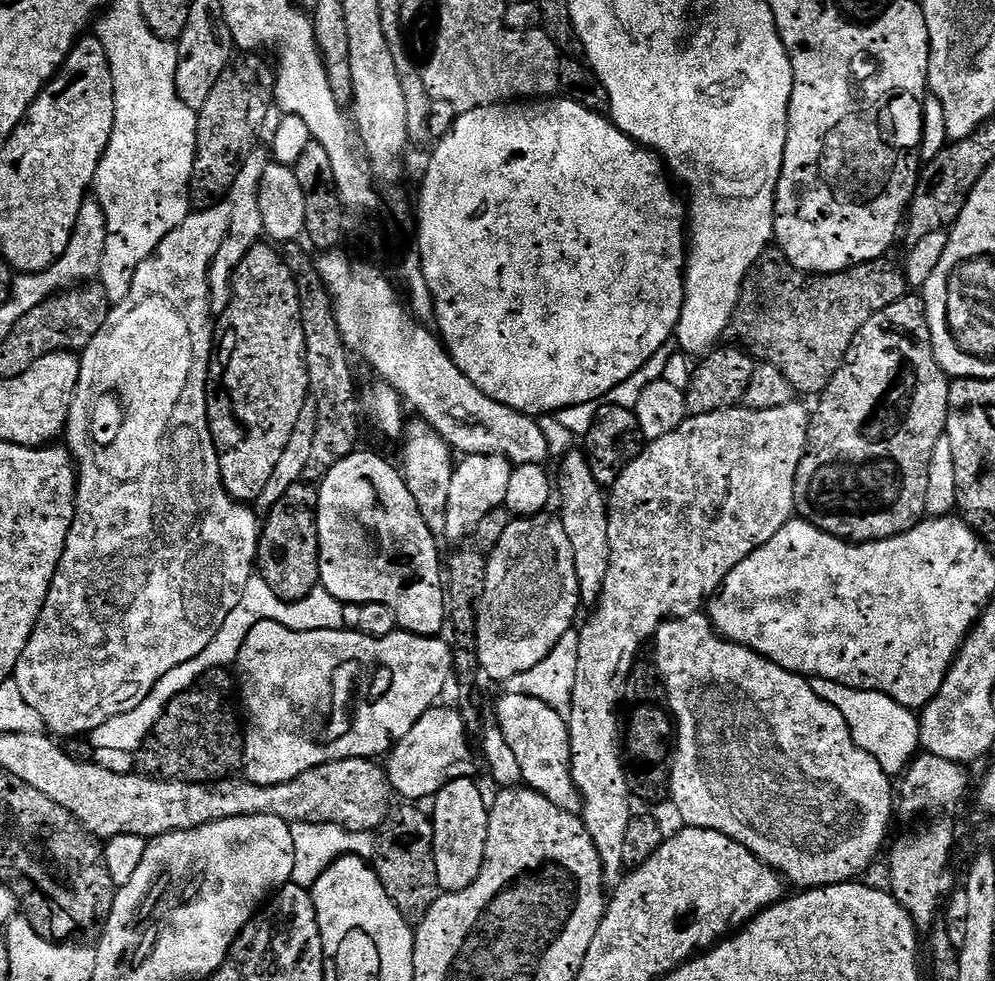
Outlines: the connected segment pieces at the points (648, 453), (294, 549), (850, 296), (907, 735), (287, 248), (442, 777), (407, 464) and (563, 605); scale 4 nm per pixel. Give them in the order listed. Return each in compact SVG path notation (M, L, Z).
M793 402L786 406L778 406L778 410L762 410L755 412L743 406L727 408L714 414L702 414L701 416L688 416L670 434L662 438L651 441L644 451L622 470L618 482L612 485L608 502L608 521L610 522L610 570L606 573L606 586L602 586L600 601L594 605L592 617L585 622L584 628L579 629L580 645L578 646L578 670L574 678L574 694L572 695L572 711L567 713L568 722L568 741L572 751L572 780L576 784L576 790L580 794L582 801L582 819L598 854L602 858L604 867L604 879L609 885L615 886L620 883L625 867L622 860L622 845L626 839L626 828L633 818L634 809L628 805L630 801L630 785L628 783L628 773L625 761L622 759L622 740L618 735L618 720L616 724L616 708L621 707L622 693L625 691L628 676L633 668L637 667L638 660L636 655L640 652L640 647L644 643L651 641L656 632L664 624L664 621L681 616L689 616L701 611L711 601L712 597L720 591L720 585L734 570L734 566L741 564L754 550L758 550L782 526L786 526L788 521L793 519L796 511L794 502L794 486L796 485L796 475L798 466L802 462L804 452L808 449L808 429L810 427L809 409L804 409L800 402Z
M307 482L290 486L275 508L263 521L258 549L258 575L283 601L306 600L320 583L320 539L316 525L316 508L320 494Z
M766 250L744 276L730 336L757 361L778 366L797 393L823 393L858 330L874 314L886 310L886 306L898 302L909 291L903 267L890 261L888 258L871 260L845 272L818 276L800 272L781 251Z
M829 680L811 681L811 686L830 706L834 706L846 718L852 740L866 754L870 754L882 766L889 777L896 778L912 763L920 748L920 722L917 713L903 708L881 692L857 692L855 688L844 688Z
M300 242L285 243L282 248L283 258L288 263L288 269L291 270L296 285L300 287L301 291L300 303L304 322L304 341L306 342L306 354L304 356L308 359L308 387L311 399L316 405L316 437L314 438L314 450L310 454L310 468L313 473L316 471L317 474L323 474L329 468L333 468L342 458L349 456L357 447L356 439L360 436L360 416L356 413L356 382L352 378L352 368L348 365L350 353L340 336L336 318L330 311L330 300L326 295L324 285L320 283L316 260L311 254L313 255Z
M437 706L429 708L422 718L387 753L386 775L388 787L408 802L424 802L427 798L435 797L450 782L467 780L475 777L476 760L472 757L472 748L468 745L468 732L463 715L452 708Z
M419 418L413 419L405 427L402 436L408 439L404 444L404 464L402 475L408 484L410 494L414 494L414 502L418 502L418 510L430 526L430 530L438 538L444 536L446 526L446 502L450 502L450 482L454 471L453 449L437 434L427 422Z
M548 515L512 518L505 534L488 556L486 594L476 615L476 656L480 659L480 672L497 682L538 666L538 662L558 646L562 634L573 631L576 611L582 608L570 538L566 530L562 530L559 515Z

